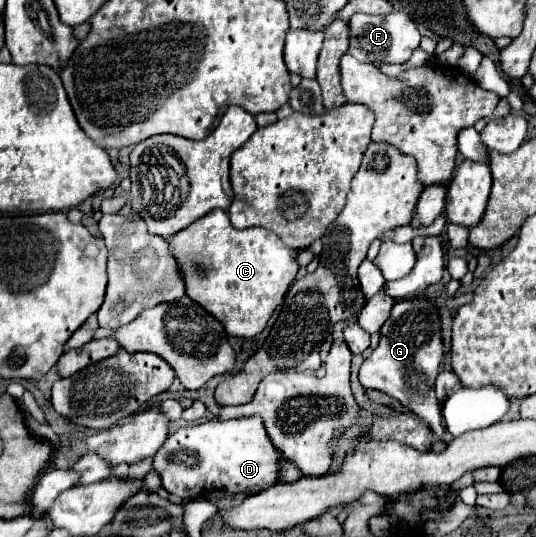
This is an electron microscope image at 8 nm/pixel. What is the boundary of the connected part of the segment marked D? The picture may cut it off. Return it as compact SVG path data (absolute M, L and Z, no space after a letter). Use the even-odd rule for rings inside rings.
M241 418L241 420L209 420L201 424L183 426L177 432L169 434L165 444L157 450L153 456L153 470L159 472L163 480L163 488L175 494L181 500L195 500L205 492L211 492L215 488L227 488L229 492L259 492L265 490L279 480L277 462L283 456L271 446L269 436L265 434L261 418Z

